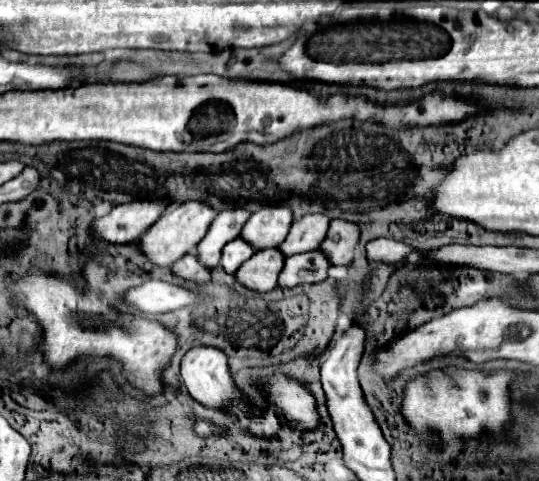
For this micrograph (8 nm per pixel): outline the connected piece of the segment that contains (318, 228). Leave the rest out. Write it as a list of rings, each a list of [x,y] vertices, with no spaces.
[[[310,213],[304,215],[302,219],[296,219],[292,223],[292,229],[288,233],[288,237],[284,239],[284,243],[280,245],[280,251],[288,255],[294,253],[304,253],[304,251],[312,251],[316,247],[320,247],[320,243],[324,241],[326,233],[330,227],[330,219],[322,213]]]

